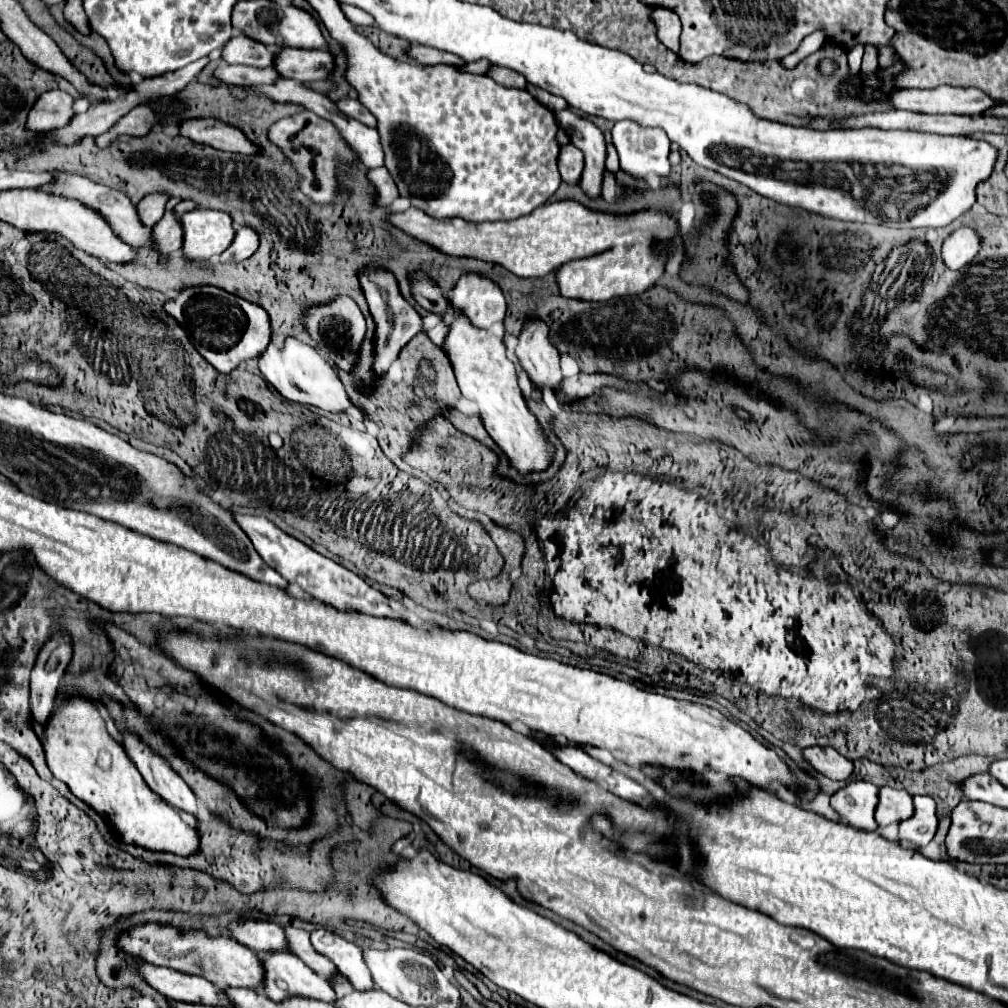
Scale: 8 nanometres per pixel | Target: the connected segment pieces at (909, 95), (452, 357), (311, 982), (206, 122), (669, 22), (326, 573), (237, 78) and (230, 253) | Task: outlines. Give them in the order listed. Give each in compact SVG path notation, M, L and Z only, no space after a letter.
M935 87L935 89L901 89L889 95L897 109L917 113L953 113L953 115L979 115L995 101L983 91L969 87Z
M417 269L409 275L411 293L413 299L427 311L439 315L441 319L449 319L449 333L445 337L445 355L453 367L457 385L463 393L463 397L475 401L479 405L479 415L483 419L485 429L495 439L495 443L503 449L503 453L509 457L511 465L527 475L531 471L543 471L549 467L553 459L553 447L547 443L543 429L539 427L535 415L527 409L525 399L521 395L521 389L517 385L515 365L509 361L505 353L505 345L497 335L487 333L485 329L473 327L469 317L461 309L457 309L445 295L443 289L437 285L429 273Z
M269 951L257 955L263 965L263 981L259 991L273 1001L281 1001L287 995L303 995L331 1003L335 991L317 973L313 973L297 955L287 951Z
M187 119L181 123L181 135L229 153L261 153L261 149L239 127L227 125L219 119Z
M655 9L653 11L653 21L657 25L657 37L659 41L671 49L671 51L679 51L679 33L681 33L681 21L679 17L669 11L669 9Z
M233 513L233 515L237 519L237 523L241 525L241 529L245 529L249 539L253 541L261 559L269 567L279 571L287 579L287 583L299 585L313 599L321 599L323 603L329 603L337 609L355 609L359 613L369 613L369 615L379 615L379 617L387 615L387 617L393 617L393 619L407 619L405 611L391 611L385 603L379 603L381 593L371 589L359 575L345 569L343 565L319 555L317 551L313 551L305 543L289 537L279 527L275 527L269 519L253 517L253 515L239 515L239 513Z
M219 65L215 71L215 77L223 83L235 83L235 85L257 85L257 83L277 83L281 73L271 65L271 67L247 67L247 65Z
M239 227L229 249L225 249L219 255L219 263L223 263L223 265L239 263L239 261L251 257L251 253L255 253L255 249L257 249L257 233L253 233L253 229L249 229L249 227Z

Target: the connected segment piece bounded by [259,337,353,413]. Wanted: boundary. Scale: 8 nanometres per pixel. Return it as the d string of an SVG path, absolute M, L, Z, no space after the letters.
M287 337L283 341L283 347L277 347L275 343L271 343L259 355L259 369L261 369L263 377L289 401L313 405L313 407L319 407L319 409L331 411L331 413L347 411L353 407L335 369L321 357L321 353L313 345L309 345L297 337Z

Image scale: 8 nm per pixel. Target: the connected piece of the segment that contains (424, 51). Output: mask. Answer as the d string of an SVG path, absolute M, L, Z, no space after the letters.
M417 43L411 45L409 57L417 59L421 63L427 63L427 65L439 65L439 63L455 65L455 67L463 67L465 65L465 61L461 57L455 57L453 53L445 53L445 51L439 51L439 49L433 49L433 47L425 47L425 45L417 45Z

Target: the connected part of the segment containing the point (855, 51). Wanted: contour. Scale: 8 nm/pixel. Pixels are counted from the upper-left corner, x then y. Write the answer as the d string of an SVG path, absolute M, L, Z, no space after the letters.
M857 44L849 51L847 59L849 59L849 69L851 69L851 75L856 75L861 69L863 57L863 45Z

